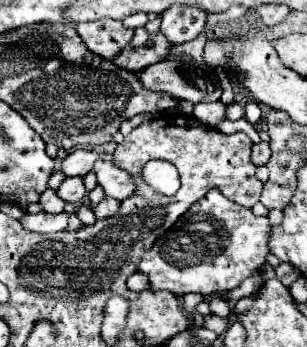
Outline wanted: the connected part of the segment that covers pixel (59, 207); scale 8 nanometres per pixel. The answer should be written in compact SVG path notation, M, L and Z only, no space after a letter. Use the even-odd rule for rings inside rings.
M46 189L40 197L40 205L44 207L44 211L48 213L62 213L64 211L64 201L60 201L60 197L56 195L56 189Z

